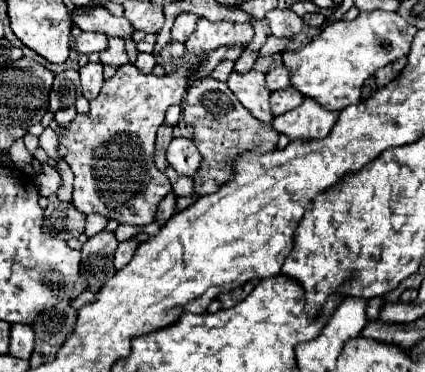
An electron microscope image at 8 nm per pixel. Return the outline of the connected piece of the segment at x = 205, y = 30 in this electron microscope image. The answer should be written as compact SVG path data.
M201 18L195 32L185 42L185 48L195 54L207 54L225 44L237 44L237 42L249 44L251 40L253 40L253 26L249 22L243 24L229 20L209 22Z

